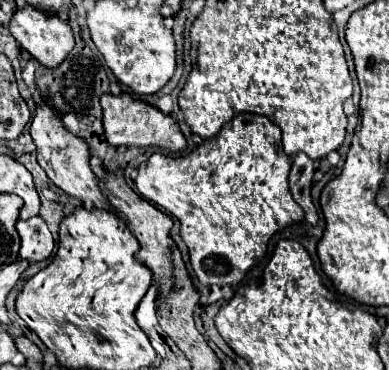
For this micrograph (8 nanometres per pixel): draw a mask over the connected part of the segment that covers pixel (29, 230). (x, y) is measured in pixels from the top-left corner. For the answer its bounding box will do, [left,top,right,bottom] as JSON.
[16,215,54,263]

